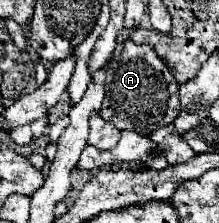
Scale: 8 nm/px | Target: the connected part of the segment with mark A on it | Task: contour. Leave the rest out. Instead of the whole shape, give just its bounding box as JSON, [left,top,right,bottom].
[100,40,180,136]

